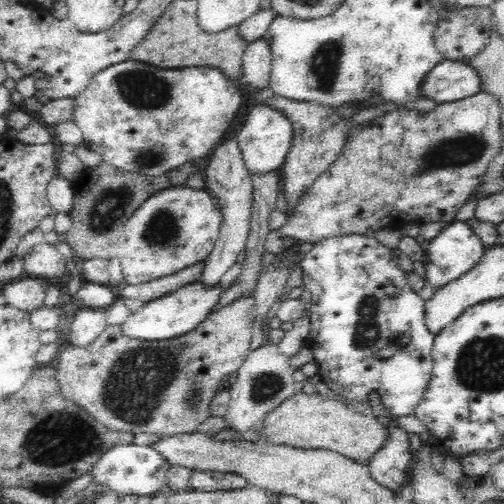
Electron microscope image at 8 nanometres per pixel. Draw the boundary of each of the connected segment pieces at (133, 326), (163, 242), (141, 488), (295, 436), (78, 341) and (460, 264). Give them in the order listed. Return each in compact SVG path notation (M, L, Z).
M200 281L184 285L156 300L144 303L121 325L124 336L140 340L166 340L182 336L201 324L214 311L224 290L217 285L206 287Z
M166 188L166 190L160 190L158 194L150 196L132 214L132 218L127 221L127 224L124 224L123 234L119 237L116 251L126 284L142 284L148 280L170 276L208 258L219 238L219 230L223 220L221 210L216 209L212 197L205 189Z
M118 444L101 454L100 460L91 468L92 481L115 490L116 496L156 496L166 486L166 474L170 465L162 459L152 445Z
M301 391L289 396L264 415L261 434L264 440L272 444L338 452L348 459L367 464L382 448L387 439L387 428L376 417L355 412L340 401L319 393L308 395Z
M104 309L78 310L70 326L66 343L78 347L88 346L107 326Z
M469 220L464 222L451 221L436 238L424 242L421 248L424 252L423 265L425 266L426 280L438 289L474 268L487 251L482 240L476 236Z

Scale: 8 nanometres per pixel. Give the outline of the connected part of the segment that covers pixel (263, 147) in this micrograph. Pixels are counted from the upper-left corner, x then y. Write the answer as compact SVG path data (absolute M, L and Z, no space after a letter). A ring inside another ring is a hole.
M254 106L248 110L248 116L240 126L236 138L248 171L252 175L264 175L274 171L280 173L292 146L293 136L292 122L284 113L268 106Z

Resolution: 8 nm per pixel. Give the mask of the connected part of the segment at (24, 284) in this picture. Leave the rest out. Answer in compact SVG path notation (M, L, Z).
M23 275L15 281L4 283L1 290L11 306L23 312L32 313L45 306L46 284L31 276Z

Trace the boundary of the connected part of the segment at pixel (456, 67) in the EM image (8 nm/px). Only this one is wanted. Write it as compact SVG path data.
M444 59L422 80L420 96L437 103L462 100L482 91L478 71L466 61Z

